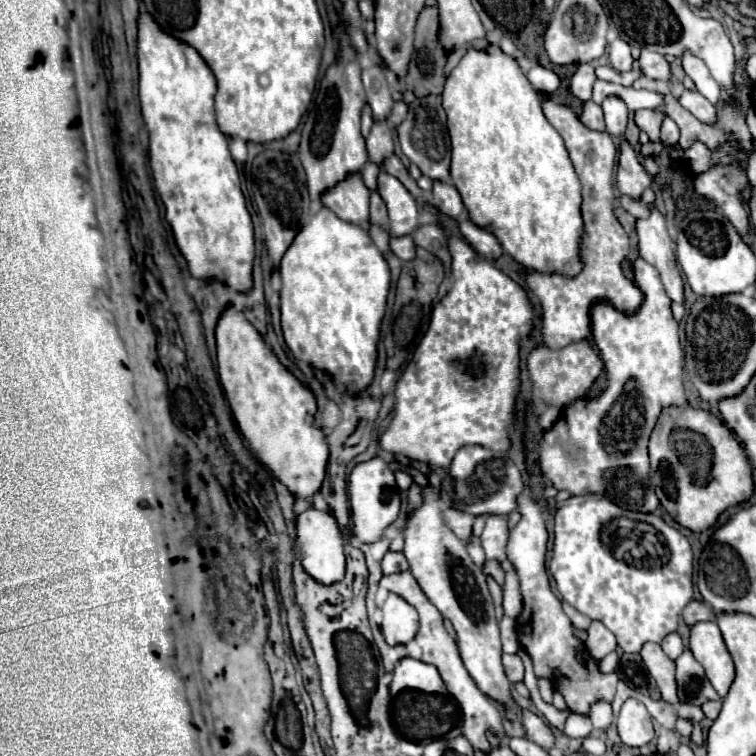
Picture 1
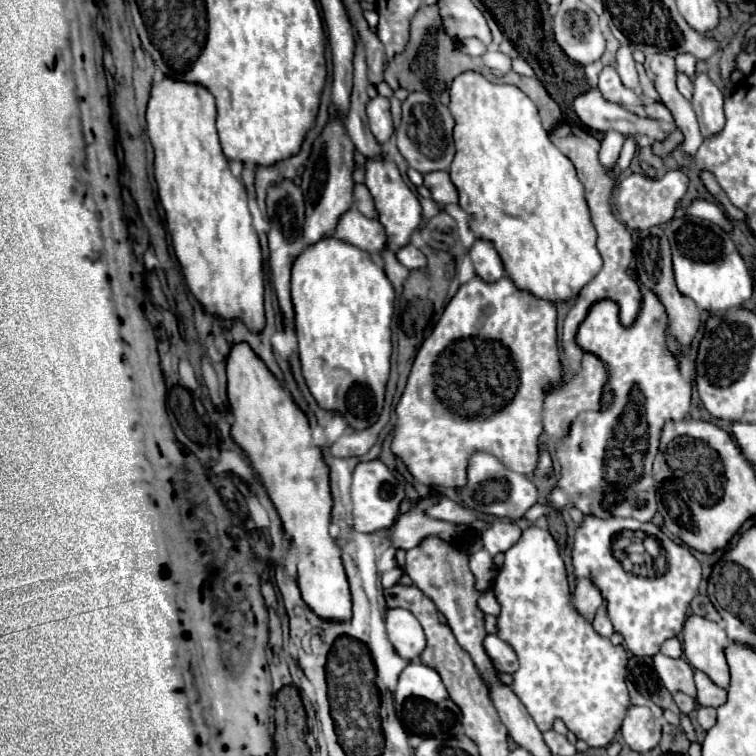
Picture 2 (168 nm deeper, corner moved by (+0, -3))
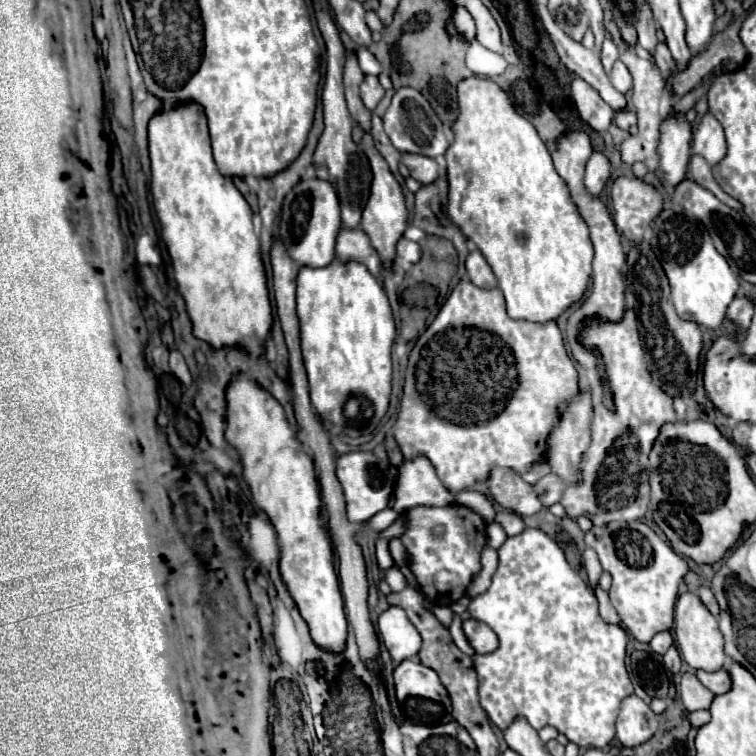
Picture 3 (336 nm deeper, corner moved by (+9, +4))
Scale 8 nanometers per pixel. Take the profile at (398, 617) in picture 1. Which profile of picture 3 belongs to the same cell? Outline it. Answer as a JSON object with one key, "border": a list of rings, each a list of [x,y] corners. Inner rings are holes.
{"border":[[[390,606],[378,616],[378,632],[394,664],[416,656],[420,650],[422,638],[418,638],[418,630],[414,630],[414,624],[406,618],[406,612],[398,606]]]}

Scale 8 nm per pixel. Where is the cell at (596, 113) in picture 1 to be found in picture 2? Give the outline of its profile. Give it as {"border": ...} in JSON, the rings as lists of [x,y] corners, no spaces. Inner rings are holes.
{"border":[[[589,89],[587,93],[579,95],[573,101],[573,109],[583,125],[587,125],[589,129],[601,131],[601,133],[607,133],[607,131],[617,131],[621,135],[643,133],[657,141],[667,137],[667,133],[659,129],[655,119],[645,119],[645,117],[641,119],[641,117],[629,113],[621,105],[607,101],[599,93],[599,89]]]}

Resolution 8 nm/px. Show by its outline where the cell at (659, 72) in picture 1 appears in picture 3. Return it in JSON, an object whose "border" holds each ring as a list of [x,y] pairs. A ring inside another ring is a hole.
{"border":[[[646,2],[642,4],[642,14],[640,14],[640,22],[636,26],[636,32],[638,32],[638,44],[642,48],[646,48],[650,52],[650,56],[654,58],[654,50],[656,50],[656,44],[658,44],[656,22],[652,20],[652,12],[650,12]]]}

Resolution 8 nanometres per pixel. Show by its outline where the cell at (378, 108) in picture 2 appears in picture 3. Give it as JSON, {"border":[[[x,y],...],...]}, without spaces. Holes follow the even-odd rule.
{"border":[[[364,76],[364,82],[360,84],[360,96],[362,96],[362,102],[368,110],[376,108],[376,104],[384,96],[384,88],[378,84],[376,76]]]}

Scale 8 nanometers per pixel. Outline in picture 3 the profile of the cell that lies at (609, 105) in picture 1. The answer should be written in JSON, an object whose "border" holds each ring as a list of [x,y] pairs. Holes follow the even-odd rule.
{"border":[[[594,150],[588,164],[586,164],[586,178],[584,178],[588,192],[598,196],[608,178],[610,178],[610,162],[604,156],[604,152]]]}

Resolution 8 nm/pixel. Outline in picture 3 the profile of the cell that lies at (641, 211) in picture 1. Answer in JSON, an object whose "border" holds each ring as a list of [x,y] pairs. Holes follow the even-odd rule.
{"border":[[[694,154],[694,156],[690,158],[690,174],[692,174],[692,180],[694,180],[696,184],[700,184],[700,186],[704,186],[706,190],[710,190],[720,202],[724,202],[726,206],[730,206],[730,208],[734,208],[734,210],[742,210],[742,204],[740,204],[738,200],[734,200],[732,196],[728,196],[728,194],[716,184],[716,180],[712,178],[710,164],[708,164],[702,156]]]}

